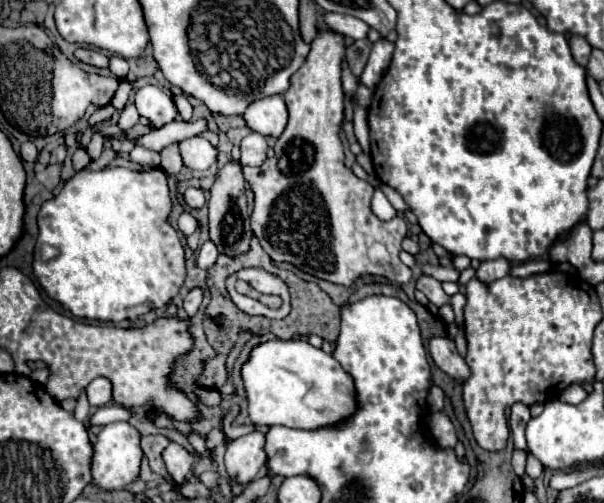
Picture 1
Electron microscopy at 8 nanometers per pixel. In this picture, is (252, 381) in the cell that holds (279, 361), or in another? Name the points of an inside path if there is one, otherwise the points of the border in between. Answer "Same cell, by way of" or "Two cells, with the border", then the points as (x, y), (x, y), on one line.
Same cell, by way of (265, 369)

